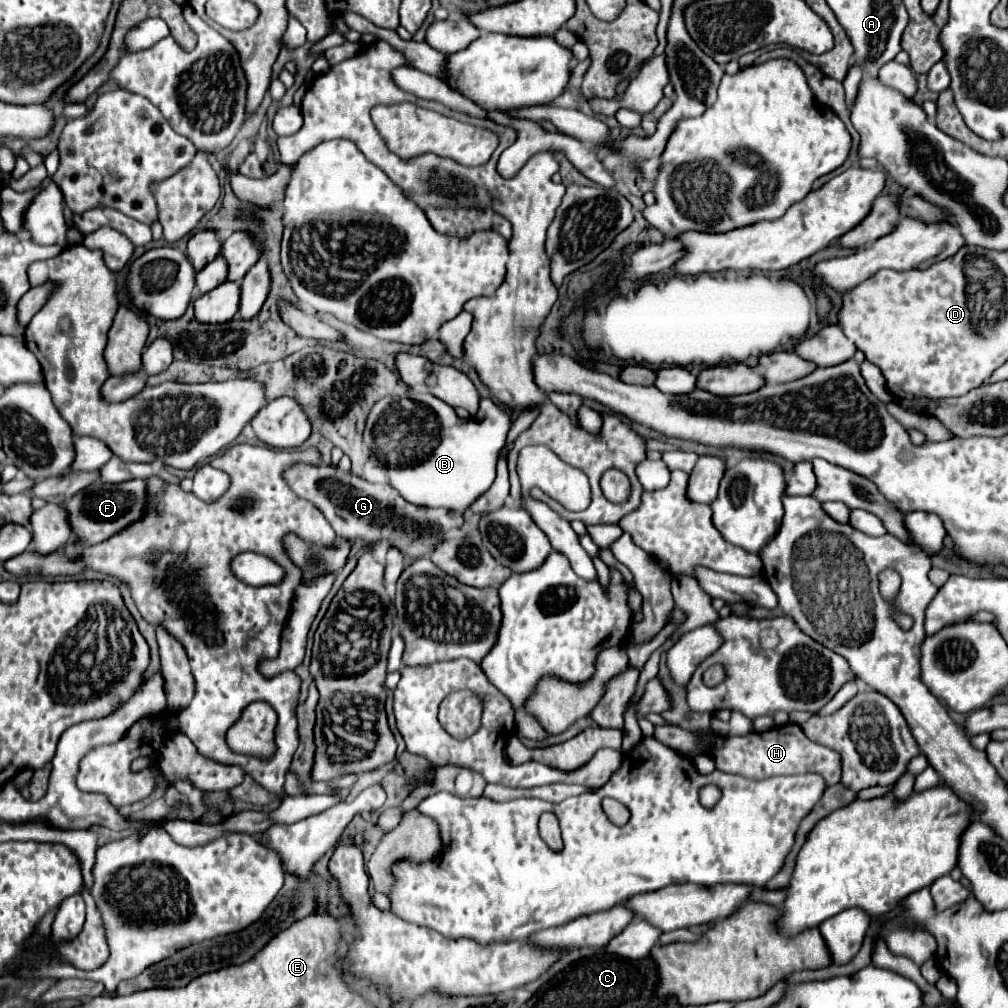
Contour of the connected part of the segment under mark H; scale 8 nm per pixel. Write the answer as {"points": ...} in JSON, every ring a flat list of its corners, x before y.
{"points":[[784,724,782,728,772,728,768,732,750,732,748,736,724,738,724,746,714,752,716,768,728,774,739,774,746,778,762,780,768,776,794,776,794,774,820,774,828,786,838,784,842,778,842,764,838,752,808,740,798,724]]}

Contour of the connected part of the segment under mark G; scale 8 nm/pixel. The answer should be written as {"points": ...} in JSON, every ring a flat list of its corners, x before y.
{"points":[[292,464,282,476,296,496,312,502,326,516,340,538,366,540,370,546,376,542,394,544,396,548,402,548,406,560,428,556,434,550,434,544,440,542,440,530,460,528,464,522,464,514,460,512,410,504,392,486,370,484,358,476,338,470,336,466]]}

